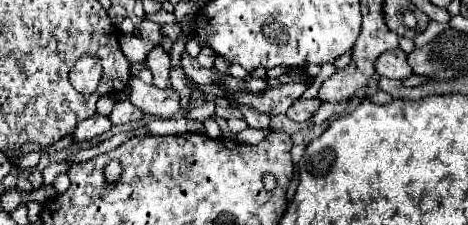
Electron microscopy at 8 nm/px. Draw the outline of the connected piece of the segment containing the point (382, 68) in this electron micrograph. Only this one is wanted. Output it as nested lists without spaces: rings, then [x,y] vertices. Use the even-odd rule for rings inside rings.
[[[392,49],[376,59],[376,73],[388,79],[408,79],[412,69],[408,65],[408,55],[402,49]]]

